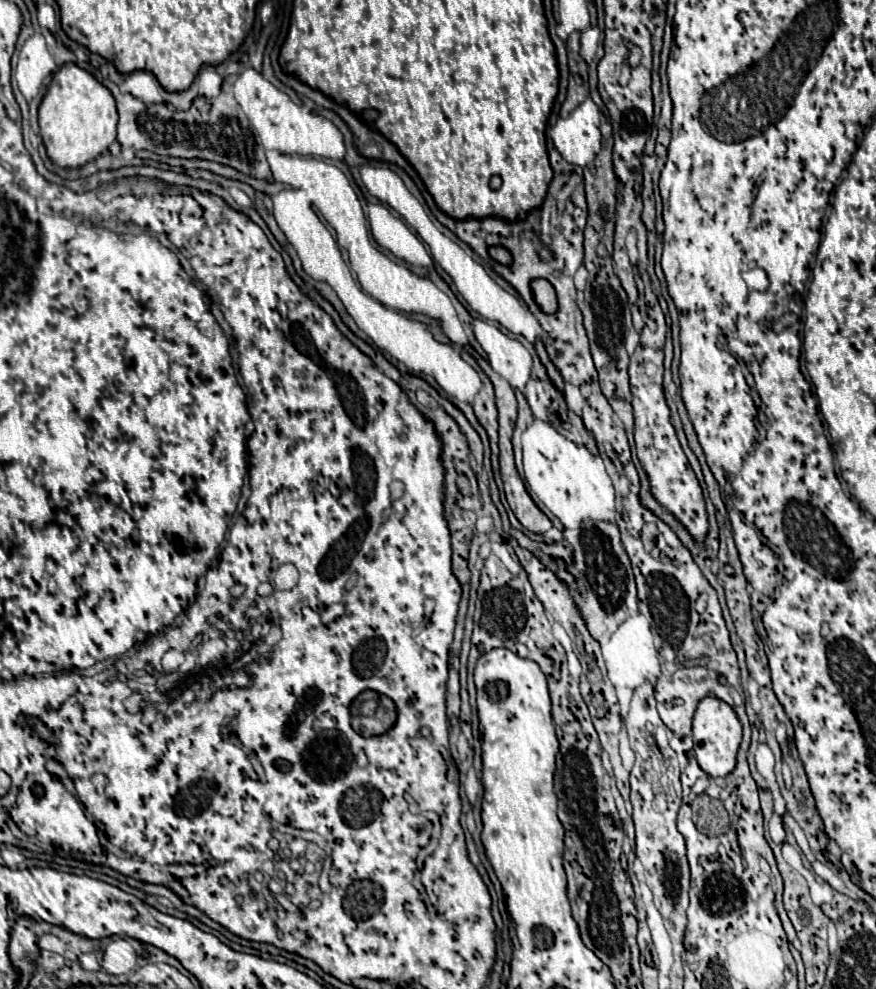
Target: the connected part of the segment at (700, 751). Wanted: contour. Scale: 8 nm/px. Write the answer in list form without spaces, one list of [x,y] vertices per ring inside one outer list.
[[[704,697],[694,715],[692,739],[694,739],[696,761],[698,761],[700,769],[704,773],[708,773],[708,777],[712,777],[712,779],[726,777],[728,773],[734,771],[738,745],[742,741],[742,725],[740,725],[734,709],[730,709],[730,705],[726,705],[724,701],[718,701],[716,697]]]

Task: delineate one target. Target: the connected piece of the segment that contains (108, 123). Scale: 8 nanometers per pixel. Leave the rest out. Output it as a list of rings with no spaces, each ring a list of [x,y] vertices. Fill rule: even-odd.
[[[68,63],[54,73],[48,93],[38,109],[38,123],[48,157],[62,169],[78,169],[108,151],[116,141],[118,113],[112,93],[88,71]]]

